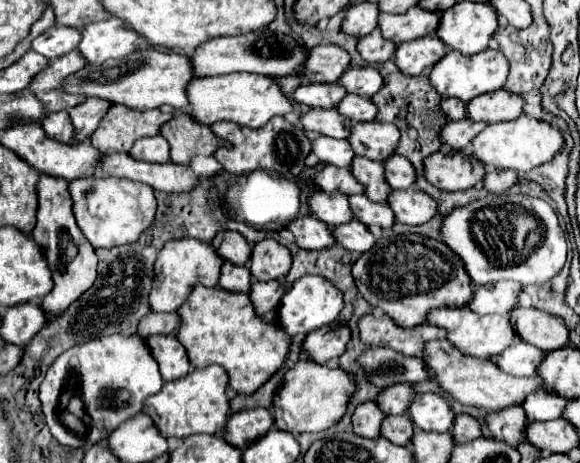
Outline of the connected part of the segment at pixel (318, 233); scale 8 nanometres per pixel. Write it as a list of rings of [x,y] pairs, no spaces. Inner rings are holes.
[[[314,216],[296,218],[286,228],[292,230],[292,234],[296,236],[296,244],[306,250],[322,250],[336,244],[336,238],[330,226]]]

